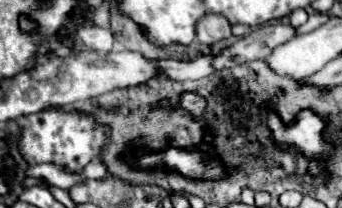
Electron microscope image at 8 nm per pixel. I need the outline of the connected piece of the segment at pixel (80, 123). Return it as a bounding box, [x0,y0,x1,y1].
[19,111,107,169]

